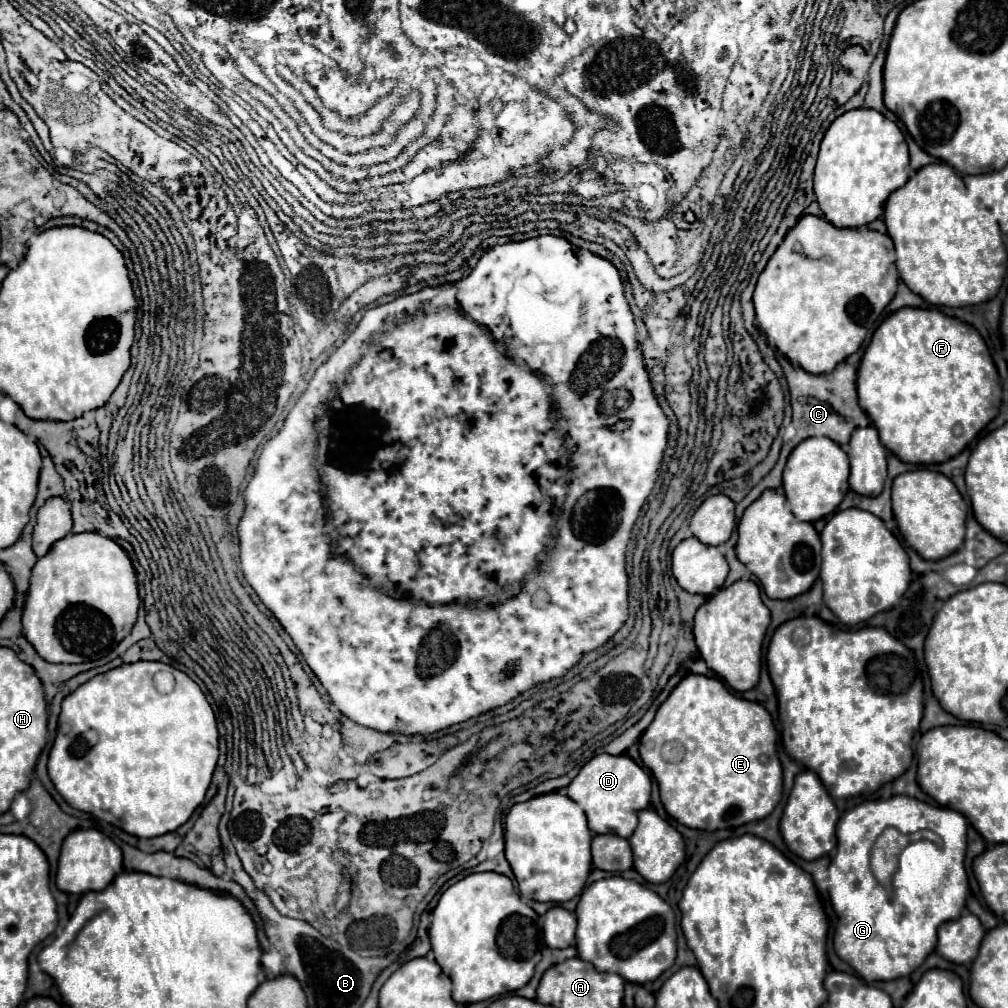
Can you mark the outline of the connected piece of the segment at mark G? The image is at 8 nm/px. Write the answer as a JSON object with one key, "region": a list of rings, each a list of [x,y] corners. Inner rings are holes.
{"region":[[[898,794],[888,800],[868,800],[847,810],[838,820],[836,834],[838,852],[828,866],[828,890],[824,886],[817,887],[821,898],[832,902],[832,908],[840,918],[834,932],[836,954],[866,982],[896,980],[912,974],[934,950],[938,926],[946,920],[956,920],[964,908],[968,892],[968,876],[966,870],[962,872],[962,842],[966,854],[966,818],[960,812]],[[888,826],[898,828],[902,834],[932,830],[942,836],[944,856],[948,856],[946,872],[926,874],[920,890],[892,892],[890,900],[886,900],[886,888],[882,888],[870,868],[870,850]]]}

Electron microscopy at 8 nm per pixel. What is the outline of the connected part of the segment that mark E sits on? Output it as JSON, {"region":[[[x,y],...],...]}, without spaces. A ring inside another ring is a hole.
{"region":[[[688,674],[682,678],[660,704],[652,724],[642,734],[640,756],[660,786],[660,800],[666,812],[688,828],[738,828],[766,818],[782,798],[782,766],[776,754],[776,728],[772,716],[762,704],[736,698],[718,678],[702,674]],[[668,742],[678,742],[680,748],[666,750]]]}

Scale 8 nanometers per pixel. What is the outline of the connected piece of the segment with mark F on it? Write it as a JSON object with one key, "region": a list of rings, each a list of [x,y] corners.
{"region":[[[900,308],[874,332],[857,370],[858,400],[880,432],[880,442],[902,462],[938,464],[960,454],[998,414],[1000,378],[978,330],[930,308]]]}

